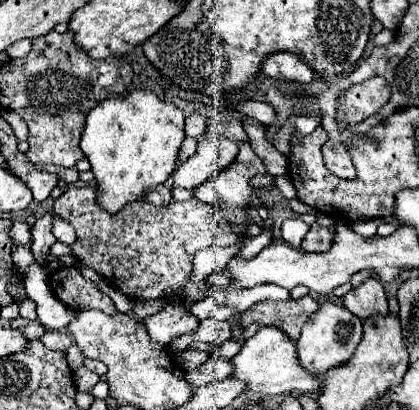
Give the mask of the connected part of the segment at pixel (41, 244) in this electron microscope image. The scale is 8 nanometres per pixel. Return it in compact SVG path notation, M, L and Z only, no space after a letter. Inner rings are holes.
M47 211L33 225L33 255L39 265L45 265L45 257L49 253L49 247L55 243L55 235L51 231L55 217L57 215L53 211Z

